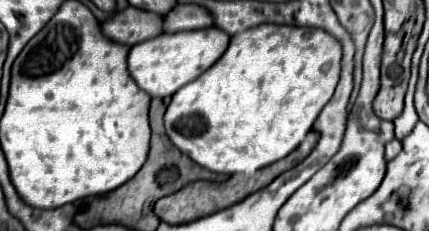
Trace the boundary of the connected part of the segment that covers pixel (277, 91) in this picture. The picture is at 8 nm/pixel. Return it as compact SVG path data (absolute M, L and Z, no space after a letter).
M271 23L265 27L251 27L241 35L233 35L223 57L173 95L165 113L167 137L181 153L213 173L253 175L297 149L311 131L321 109L333 97L339 73L341 45L331 35L325 35L325 31Z

